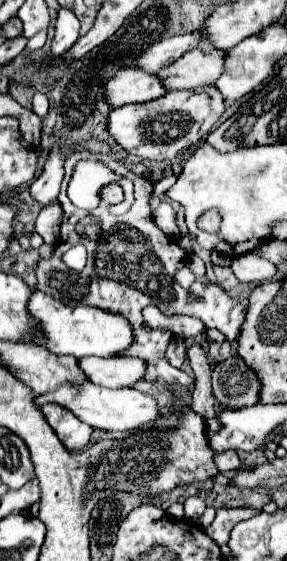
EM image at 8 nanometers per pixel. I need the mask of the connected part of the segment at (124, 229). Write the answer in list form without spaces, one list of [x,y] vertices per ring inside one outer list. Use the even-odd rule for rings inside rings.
[[[74,152],[66,156],[64,164],[64,180],[62,180],[62,190],[60,190],[60,204],[64,208],[64,218],[62,218],[62,232],[60,240],[56,244],[54,256],[50,260],[40,260],[36,268],[36,278],[38,278],[38,290],[44,294],[50,294],[58,298],[60,302],[82,302],[88,306],[98,306],[106,310],[118,310],[122,312],[130,324],[134,326],[134,346],[126,350],[122,356],[136,356],[142,358],[148,366],[146,378],[144,380],[156,380],[162,378],[168,384],[182,384],[182,386],[194,385],[194,378],[184,374],[182,370],[170,366],[170,362],[164,356],[164,350],[168,346],[168,340],[172,338],[170,330],[148,330],[142,326],[142,308],[148,304],[158,306],[166,316],[172,314],[186,314],[194,316],[204,322],[206,328],[218,328],[228,342],[236,342],[246,318],[246,306],[232,300],[218,284],[202,284],[194,282],[188,290],[182,288],[174,280],[174,272],[184,266],[186,254],[180,250],[180,246],[168,238],[152,220],[152,212],[148,206],[148,194],[152,190],[152,182],[148,182],[144,176],[134,174],[132,170],[126,170],[122,162],[108,158],[110,166],[120,170],[122,174],[130,176],[134,180],[134,204],[124,216],[112,216],[108,208],[113,203],[120,203],[124,194],[118,184],[110,184],[108,188],[101,191],[101,201],[96,210],[86,212],[76,208],[70,198],[66,196],[66,186],[72,176],[74,168]],[[72,244],[84,244],[88,250],[88,262],[82,272],[70,270],[62,262],[62,254],[72,246]],[[190,296],[198,296],[200,300],[192,300]]]

